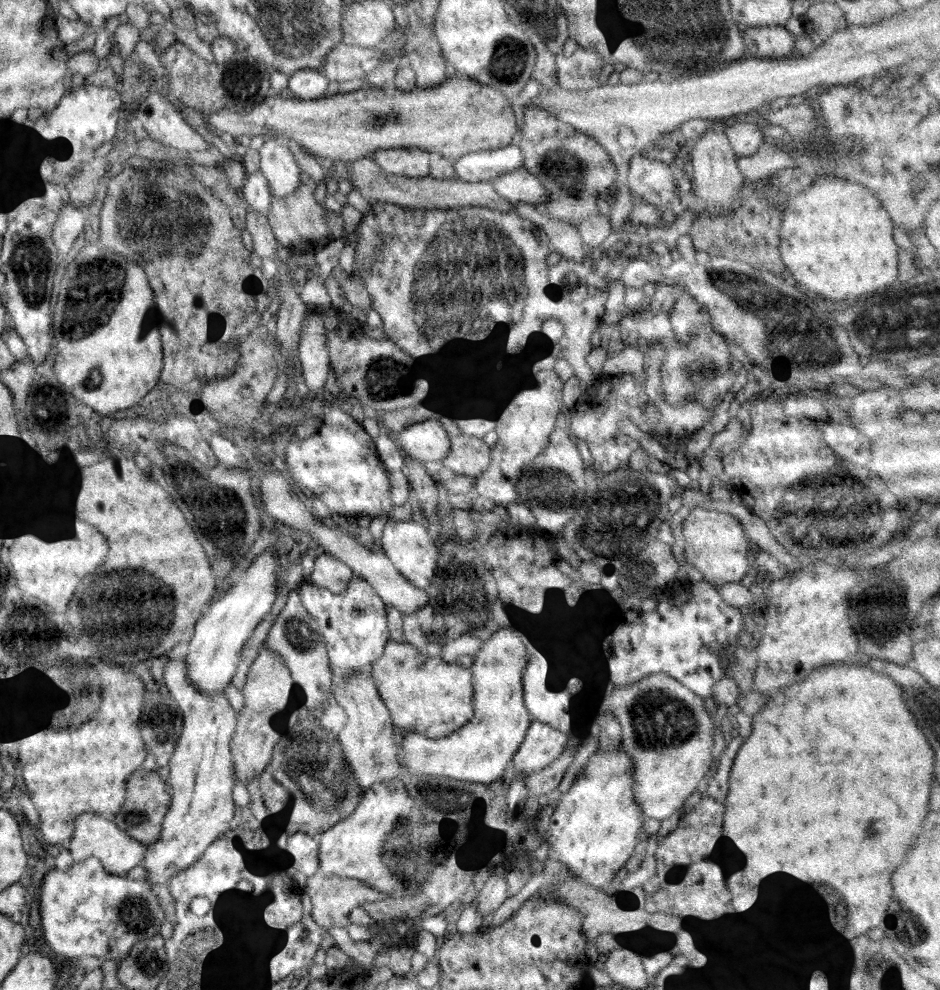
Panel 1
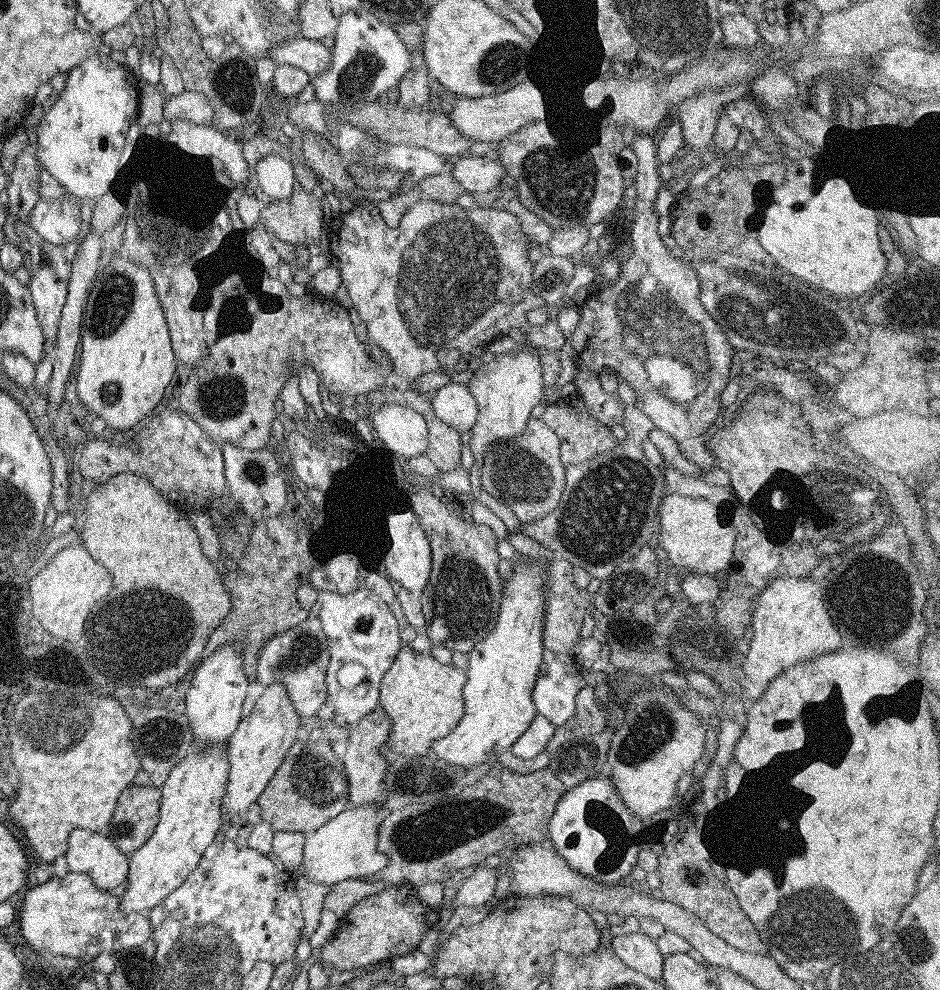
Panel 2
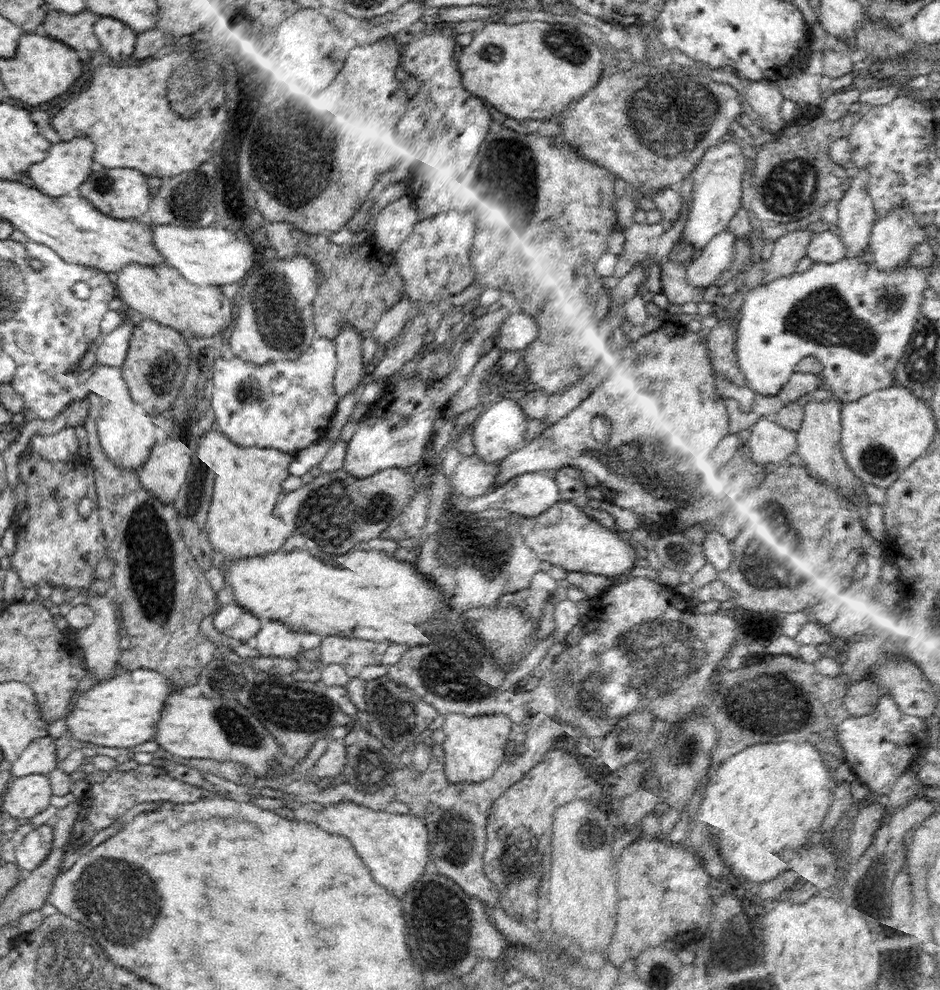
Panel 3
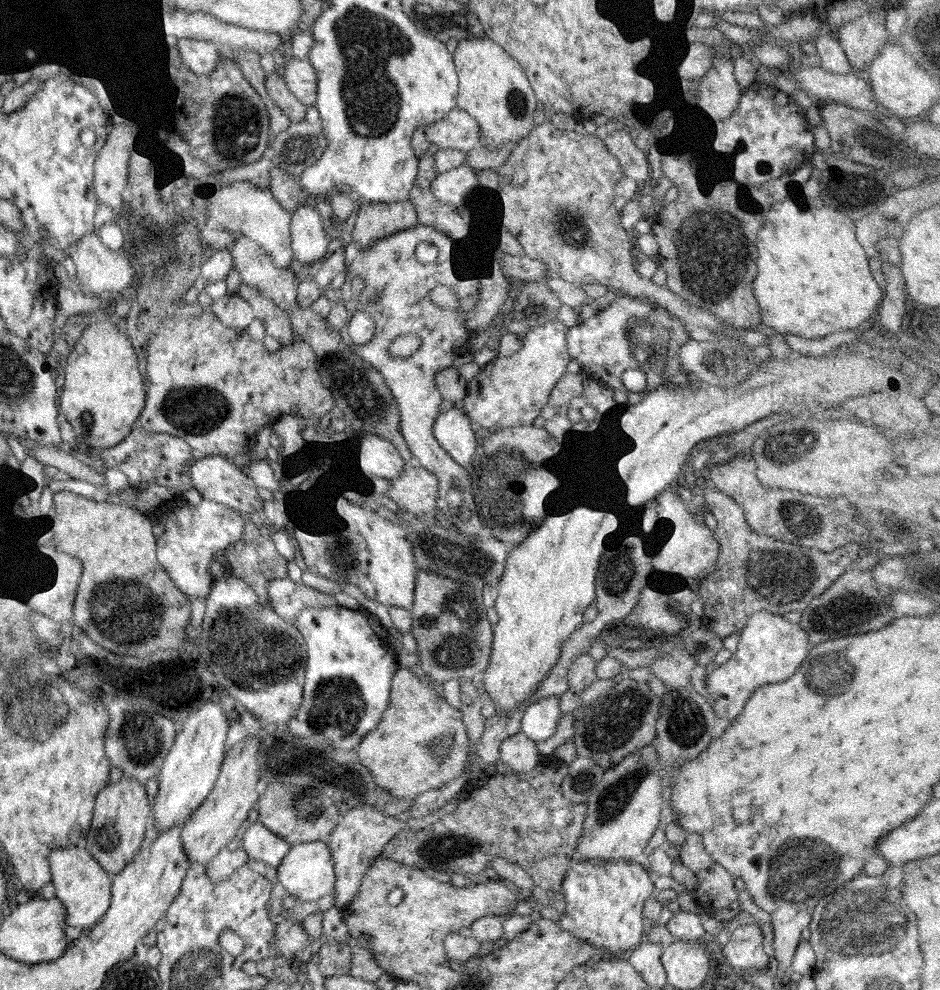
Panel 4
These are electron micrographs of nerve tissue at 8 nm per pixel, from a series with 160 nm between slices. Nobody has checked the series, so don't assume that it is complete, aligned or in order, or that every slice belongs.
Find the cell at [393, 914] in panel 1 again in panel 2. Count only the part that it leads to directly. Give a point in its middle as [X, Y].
[341, 897]

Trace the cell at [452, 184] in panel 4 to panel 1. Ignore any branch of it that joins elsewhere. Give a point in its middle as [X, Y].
[521, 186]

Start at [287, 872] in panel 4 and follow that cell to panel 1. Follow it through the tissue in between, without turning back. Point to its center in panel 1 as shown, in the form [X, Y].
[377, 844]

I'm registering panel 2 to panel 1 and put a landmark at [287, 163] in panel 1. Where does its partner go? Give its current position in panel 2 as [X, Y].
[277, 158]

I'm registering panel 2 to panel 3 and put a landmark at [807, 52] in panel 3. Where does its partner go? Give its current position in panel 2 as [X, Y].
[121, 55]

